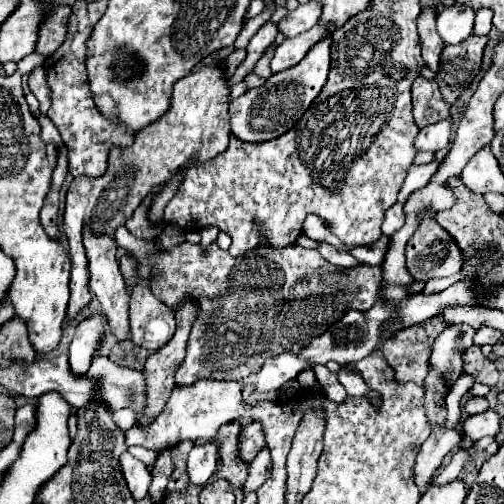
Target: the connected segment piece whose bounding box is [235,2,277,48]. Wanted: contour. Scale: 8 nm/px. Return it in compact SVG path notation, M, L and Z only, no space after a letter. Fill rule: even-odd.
M271 2L261 14L257 14L255 18L251 18L245 26L243 26L243 30L241 30L241 34L239 34L239 38L235 40L235 48L247 48L247 44L249 44L249 40L257 34L257 30L265 24L265 22L269 22L271 20L271 16L273 16L273 12L275 12L275 2Z

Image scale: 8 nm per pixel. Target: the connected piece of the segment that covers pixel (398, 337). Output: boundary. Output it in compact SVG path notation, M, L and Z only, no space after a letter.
M433 318L423 326L401 330L395 334L395 338L389 338L385 342L383 358L391 362L395 380L415 382L423 388L423 378L427 378L427 362L431 358L431 346L447 326L447 320Z

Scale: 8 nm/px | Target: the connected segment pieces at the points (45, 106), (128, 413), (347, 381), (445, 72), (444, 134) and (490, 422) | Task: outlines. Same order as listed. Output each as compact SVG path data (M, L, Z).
M37 68L35 72L29 74L29 88L31 88L31 92L37 96L37 100L41 104L39 112L45 116L49 110L49 106L51 106L51 98L49 98L51 90L47 86L47 78L45 78L45 70L43 68Z
M117 410L115 414L113 414L113 420L115 420L115 424L123 430L123 432L127 432L129 428L133 428L135 426L135 412L133 410Z
M341 368L339 372L339 382L343 384L343 388L347 390L347 394L351 396L361 396L361 394L371 394L371 390L367 390L363 378L359 374L353 374L353 372L347 372L345 368Z
M469 36L463 44L445 46L441 52L441 62L437 70L437 84L443 98L453 104L459 94L473 82L481 70L483 48L489 42L489 36Z
M449 116L443 122L423 128L415 138L415 146L419 150L433 150L433 152L443 150L451 140L451 124L453 124L453 118Z
M485 410L463 422L463 436L471 440L481 440L485 436L495 436L501 430L501 416L495 410Z

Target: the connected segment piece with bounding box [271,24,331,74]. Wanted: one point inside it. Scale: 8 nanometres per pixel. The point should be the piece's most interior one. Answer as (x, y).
(293, 50)

